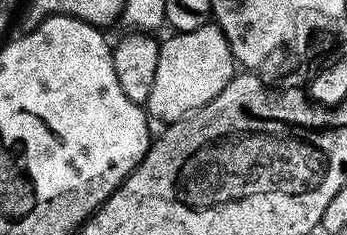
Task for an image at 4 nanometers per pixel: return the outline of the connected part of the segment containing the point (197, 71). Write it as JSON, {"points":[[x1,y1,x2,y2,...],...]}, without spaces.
{"points":[[215,23,198,27,198,31,173,32,171,36,160,41,158,71,154,71,154,87,150,87,146,102,149,118,157,117,163,123,181,121,189,113,195,113,218,96,238,73,226,35]]}

